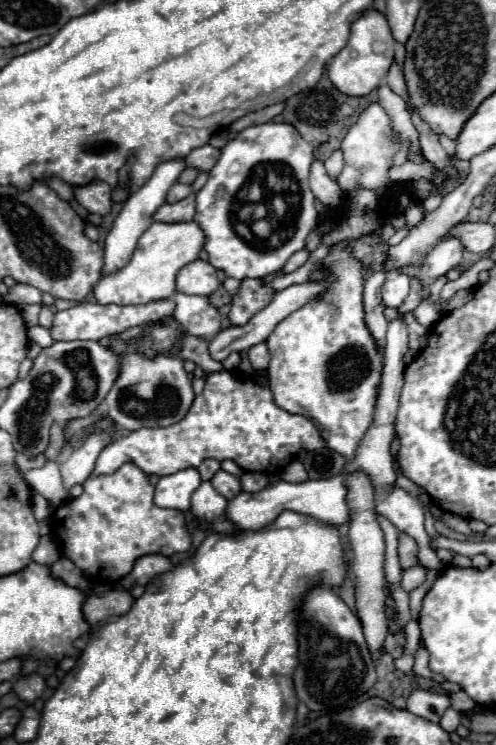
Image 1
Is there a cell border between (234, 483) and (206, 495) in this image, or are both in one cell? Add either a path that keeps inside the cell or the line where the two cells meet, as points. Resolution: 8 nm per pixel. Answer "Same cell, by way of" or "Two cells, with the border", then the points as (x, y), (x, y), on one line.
Two cells, with the border (210, 481), (212, 483), (212, 486), (220, 494), (222, 494), (222, 496), (224, 496), (226, 500), (229, 501)

